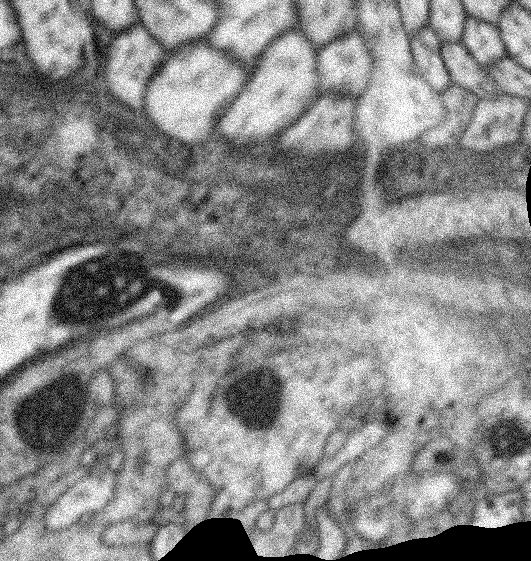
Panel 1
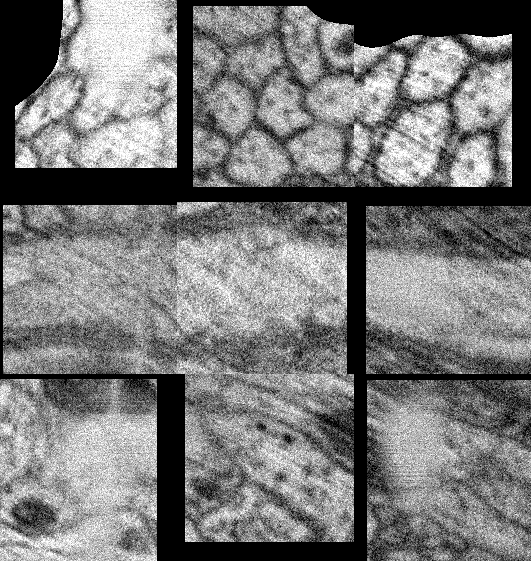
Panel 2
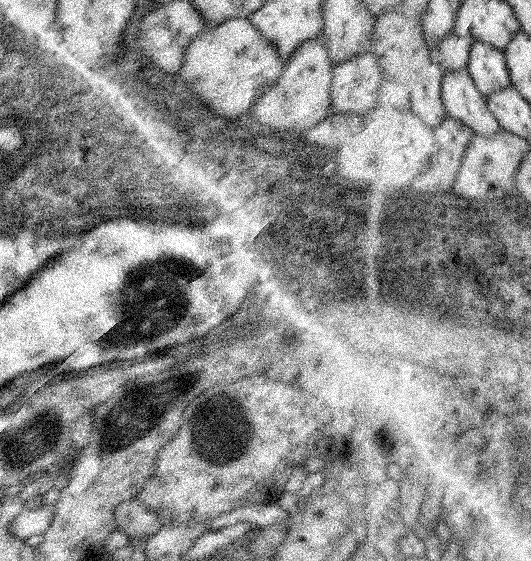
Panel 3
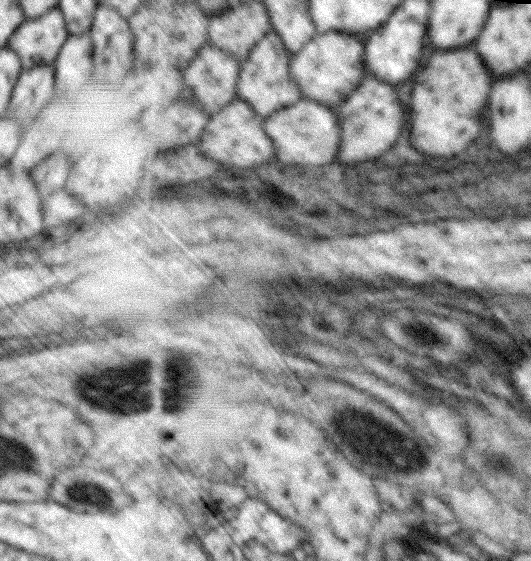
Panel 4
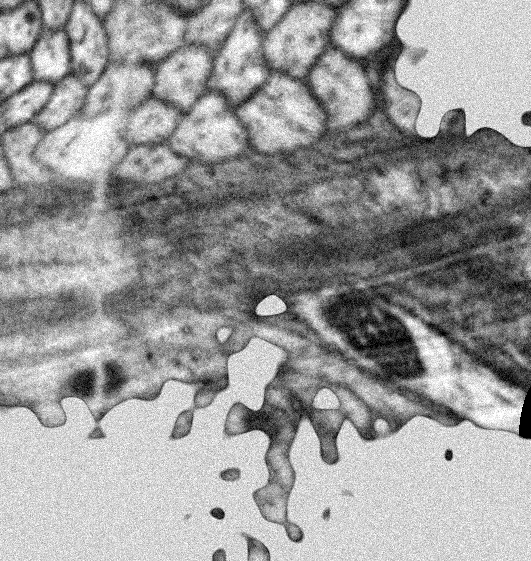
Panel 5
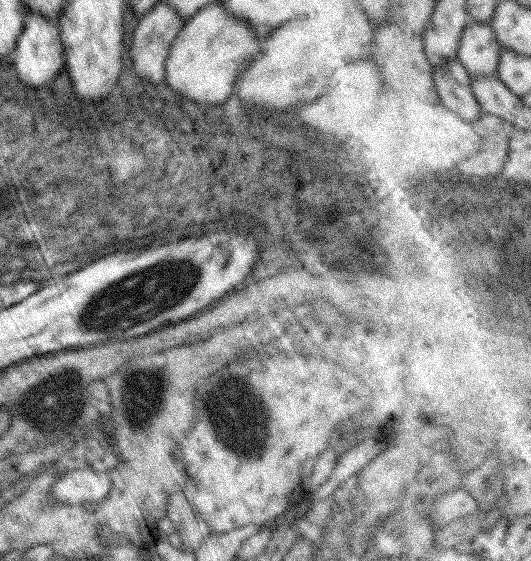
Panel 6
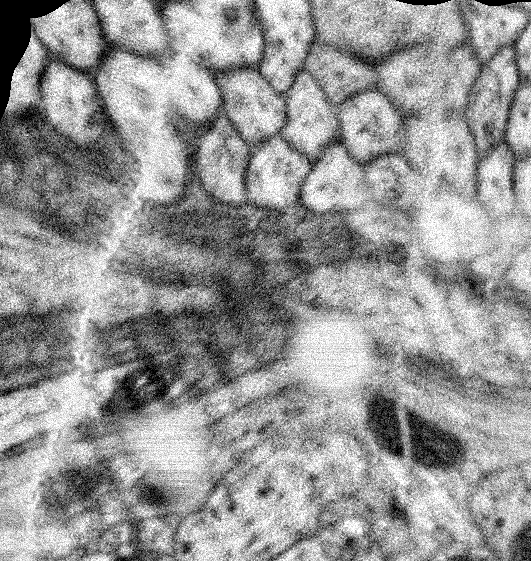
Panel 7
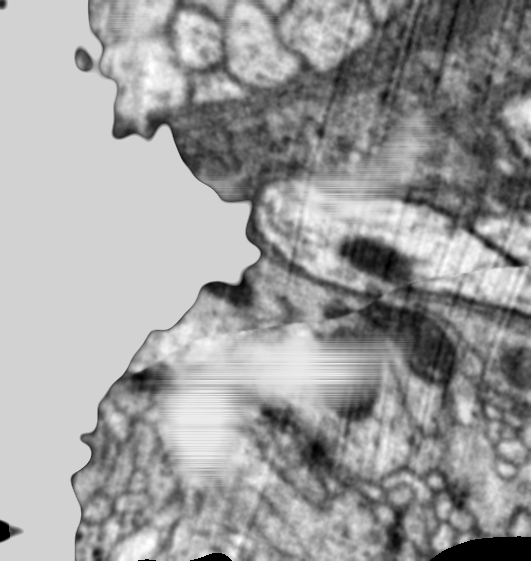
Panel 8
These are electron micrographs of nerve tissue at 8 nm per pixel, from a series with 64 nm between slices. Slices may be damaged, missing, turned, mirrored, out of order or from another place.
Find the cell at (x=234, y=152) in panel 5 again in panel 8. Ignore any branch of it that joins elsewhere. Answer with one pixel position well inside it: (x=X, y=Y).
(x=258, y=58)

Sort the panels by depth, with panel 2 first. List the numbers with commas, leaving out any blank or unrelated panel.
2, 4, 7, 5, 1, 6, 3, 8

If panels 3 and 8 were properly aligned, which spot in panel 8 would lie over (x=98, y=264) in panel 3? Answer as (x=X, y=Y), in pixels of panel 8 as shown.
(x=449, y=246)

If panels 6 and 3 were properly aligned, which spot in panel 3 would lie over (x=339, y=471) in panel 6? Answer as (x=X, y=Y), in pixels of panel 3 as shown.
(x=313, y=478)

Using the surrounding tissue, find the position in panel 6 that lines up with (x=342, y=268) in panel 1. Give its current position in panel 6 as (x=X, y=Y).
(x=338, y=270)

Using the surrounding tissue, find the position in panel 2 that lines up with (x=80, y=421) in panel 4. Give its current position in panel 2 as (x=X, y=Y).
(x=47, y=419)

